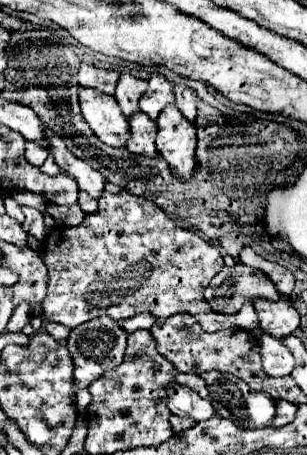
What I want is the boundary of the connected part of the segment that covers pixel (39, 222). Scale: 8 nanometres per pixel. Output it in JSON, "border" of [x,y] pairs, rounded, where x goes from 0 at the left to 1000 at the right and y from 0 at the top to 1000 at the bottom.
{"border":[[[75,455],[75,473],[81,473],[81,486],[75,486],[75,503],[101,516],[114,516],[114,525],[127,521],[127,530],[140,530],[153,521],[153,503],[140,495],[140,468],[121,464],[121,459],[94,459],[94,455]]]}

